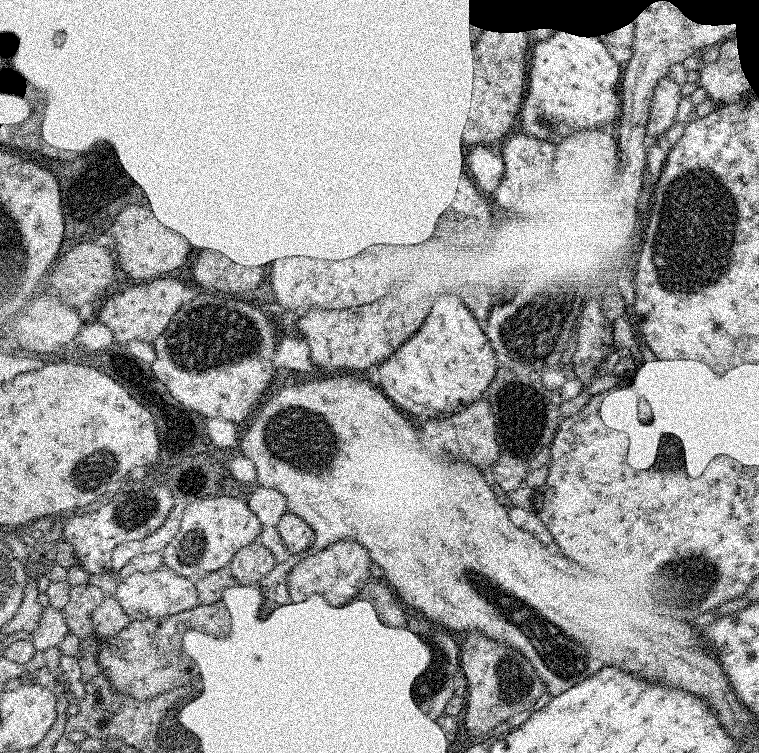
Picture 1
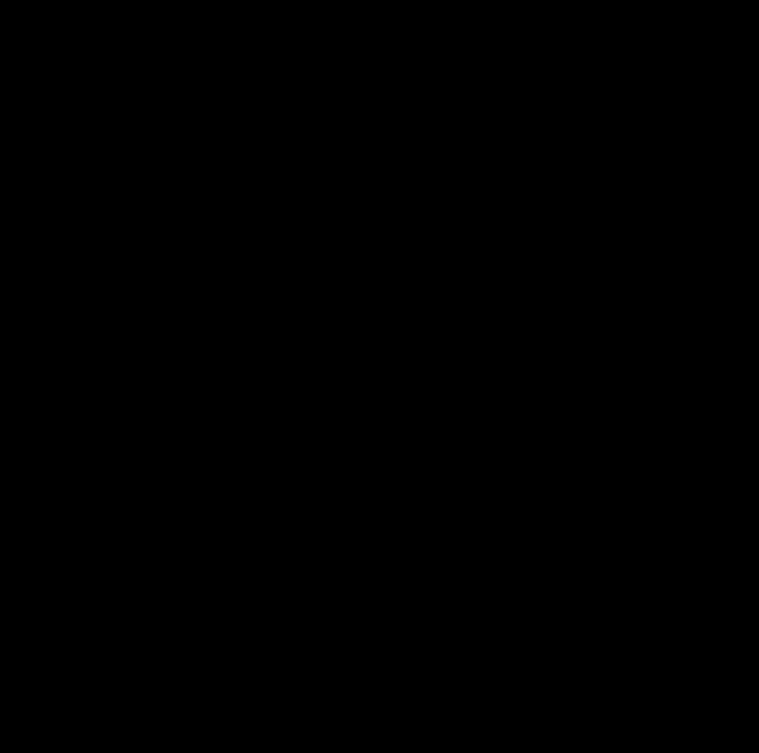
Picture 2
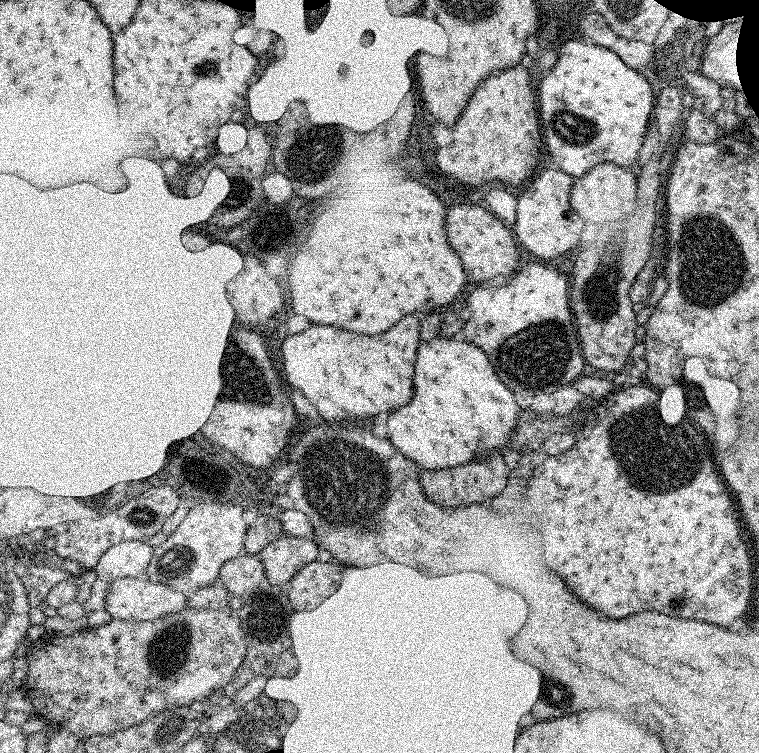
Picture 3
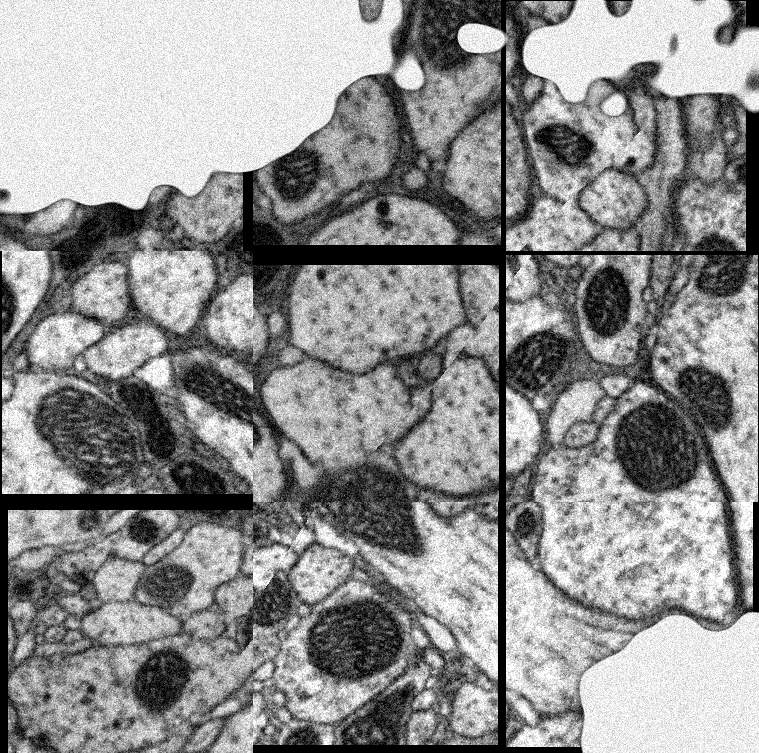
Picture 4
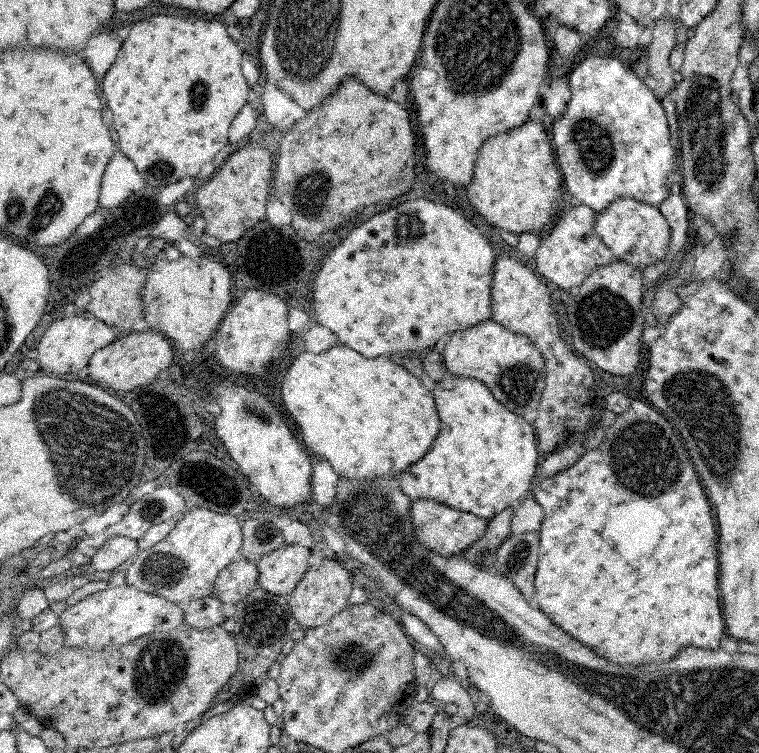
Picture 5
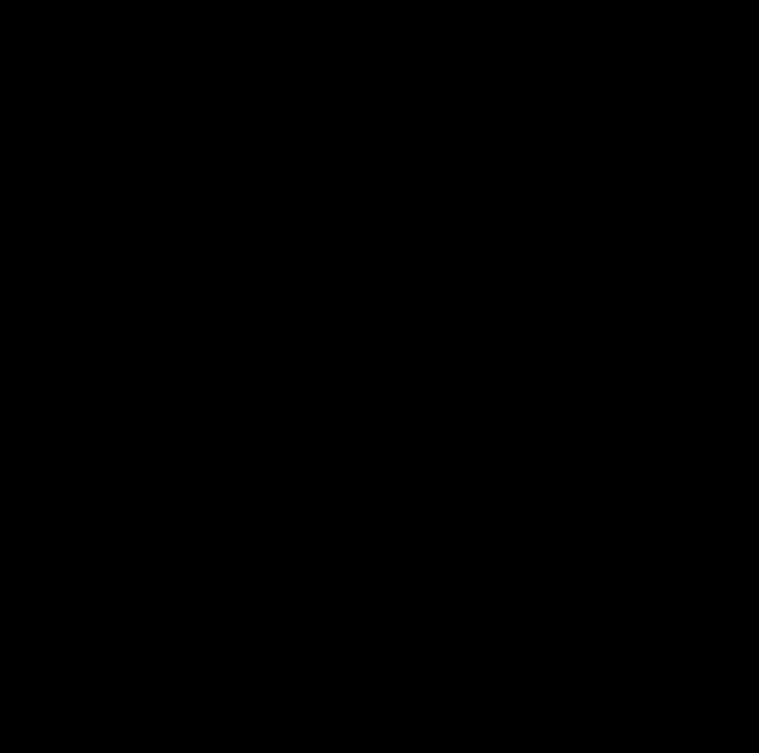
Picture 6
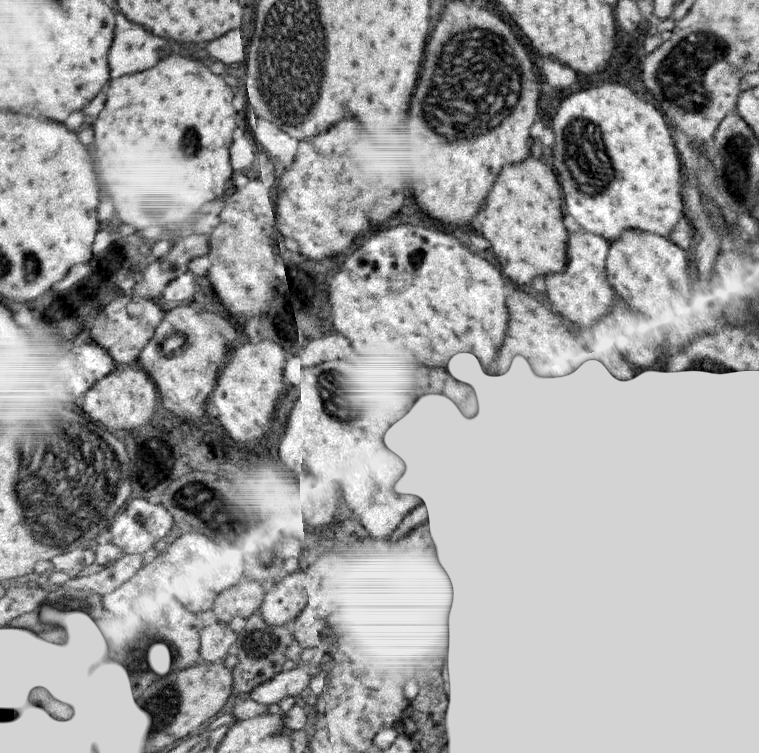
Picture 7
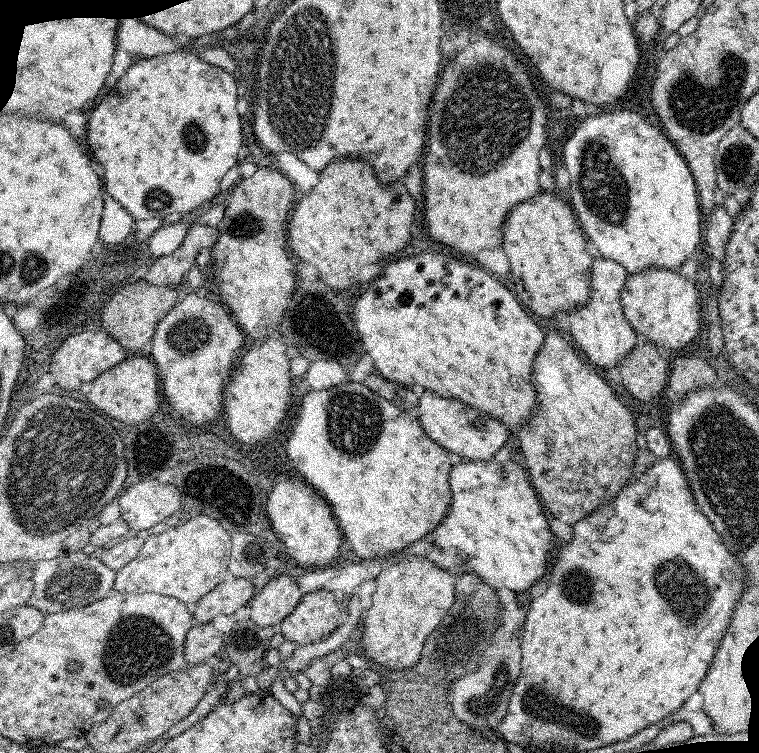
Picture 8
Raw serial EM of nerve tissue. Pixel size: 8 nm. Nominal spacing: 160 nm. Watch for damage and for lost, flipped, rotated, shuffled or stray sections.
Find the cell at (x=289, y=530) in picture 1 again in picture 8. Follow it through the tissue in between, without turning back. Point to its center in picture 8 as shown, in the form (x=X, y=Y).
(x=278, y=600)

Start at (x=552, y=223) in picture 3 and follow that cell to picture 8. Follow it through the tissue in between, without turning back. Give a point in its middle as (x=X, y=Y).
(x=600, y=329)

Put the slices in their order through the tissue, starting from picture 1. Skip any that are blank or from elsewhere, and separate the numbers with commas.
1, 3, 4, 5, 7, 8

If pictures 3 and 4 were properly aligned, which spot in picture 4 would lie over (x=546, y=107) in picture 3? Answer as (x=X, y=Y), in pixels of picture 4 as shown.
(x=524, y=118)

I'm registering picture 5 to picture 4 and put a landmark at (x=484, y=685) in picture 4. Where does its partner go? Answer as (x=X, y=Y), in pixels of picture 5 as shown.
(x=484, y=704)

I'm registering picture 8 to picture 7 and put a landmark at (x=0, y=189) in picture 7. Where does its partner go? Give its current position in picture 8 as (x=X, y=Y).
(x=6, y=170)

